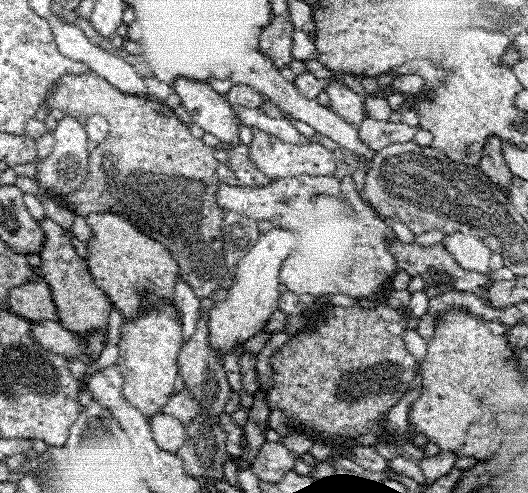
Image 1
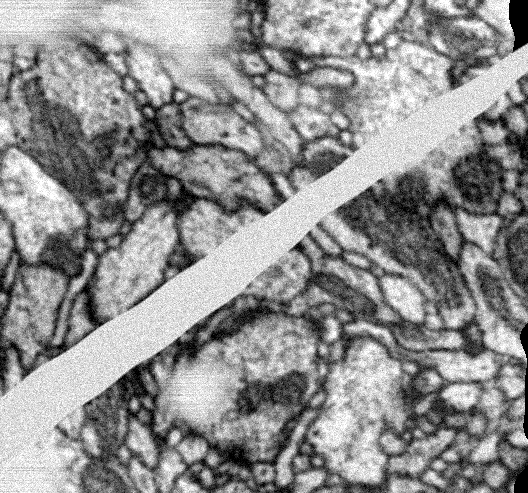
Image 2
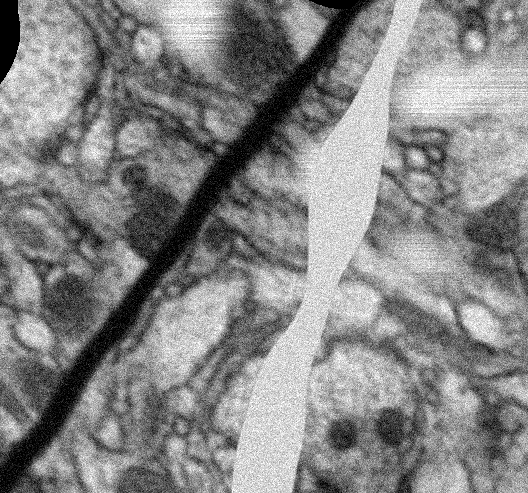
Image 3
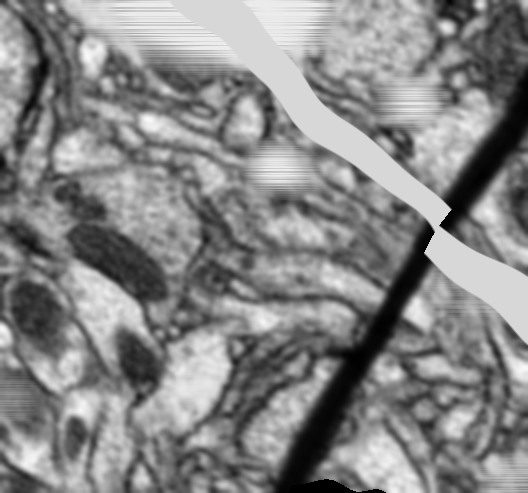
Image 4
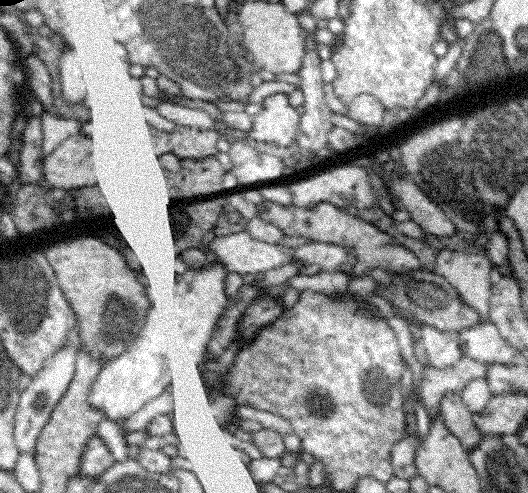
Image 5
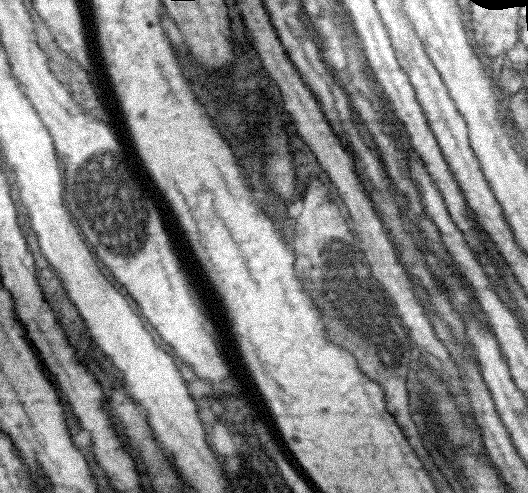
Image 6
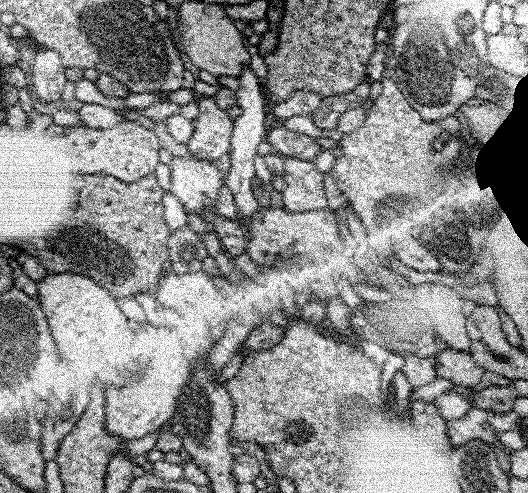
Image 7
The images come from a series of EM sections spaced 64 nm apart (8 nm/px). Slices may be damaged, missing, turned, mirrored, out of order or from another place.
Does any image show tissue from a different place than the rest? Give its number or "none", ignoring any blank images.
6

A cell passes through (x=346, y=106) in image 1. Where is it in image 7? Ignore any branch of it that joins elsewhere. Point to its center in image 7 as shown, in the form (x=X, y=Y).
(x=304, y=181)

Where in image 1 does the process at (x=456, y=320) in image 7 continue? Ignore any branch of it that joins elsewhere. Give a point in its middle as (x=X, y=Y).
(x=471, y=252)

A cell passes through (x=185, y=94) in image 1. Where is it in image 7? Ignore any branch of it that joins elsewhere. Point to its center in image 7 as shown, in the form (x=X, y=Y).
(x=197, y=184)

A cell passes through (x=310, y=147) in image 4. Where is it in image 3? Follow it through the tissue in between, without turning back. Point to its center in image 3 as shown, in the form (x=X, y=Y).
(x=315, y=110)

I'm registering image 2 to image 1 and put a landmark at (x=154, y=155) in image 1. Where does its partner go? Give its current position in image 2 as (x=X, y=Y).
(x=76, y=93)

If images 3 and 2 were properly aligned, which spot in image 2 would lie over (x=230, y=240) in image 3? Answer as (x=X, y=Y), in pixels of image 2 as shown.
(x=166, y=185)

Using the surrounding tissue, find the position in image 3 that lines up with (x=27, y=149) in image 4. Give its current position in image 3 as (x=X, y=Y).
(x=93, y=129)

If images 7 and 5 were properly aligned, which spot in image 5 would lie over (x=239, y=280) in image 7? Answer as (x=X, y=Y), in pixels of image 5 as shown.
(x=283, y=234)

